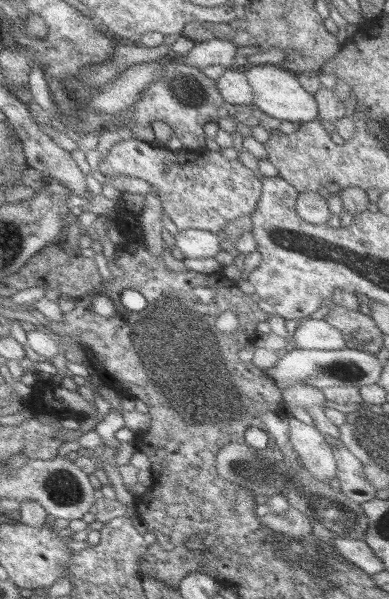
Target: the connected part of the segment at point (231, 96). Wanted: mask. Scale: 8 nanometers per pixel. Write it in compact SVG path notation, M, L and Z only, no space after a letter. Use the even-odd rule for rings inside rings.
M241 68L226 69L215 80L220 95L232 105L248 105L253 103L253 93L245 72Z

